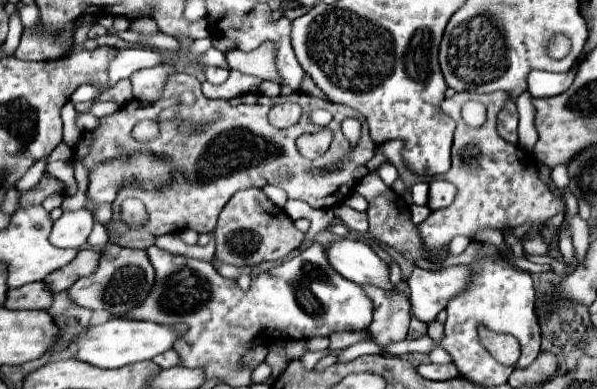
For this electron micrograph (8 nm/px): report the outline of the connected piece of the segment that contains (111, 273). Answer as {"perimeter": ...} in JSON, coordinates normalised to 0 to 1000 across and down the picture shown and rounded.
{"perimeter":[[[179,625],[166,692],[149,712],[132,717],[116,743],[116,758],[122,758],[122,774],[136,789],[176,794],[189,810],[203,810],[203,805],[213,805],[233,789],[243,774],[243,763],[250,758],[256,728],[260,728],[260,692],[240,640],[209,640],[209,635]]]}

